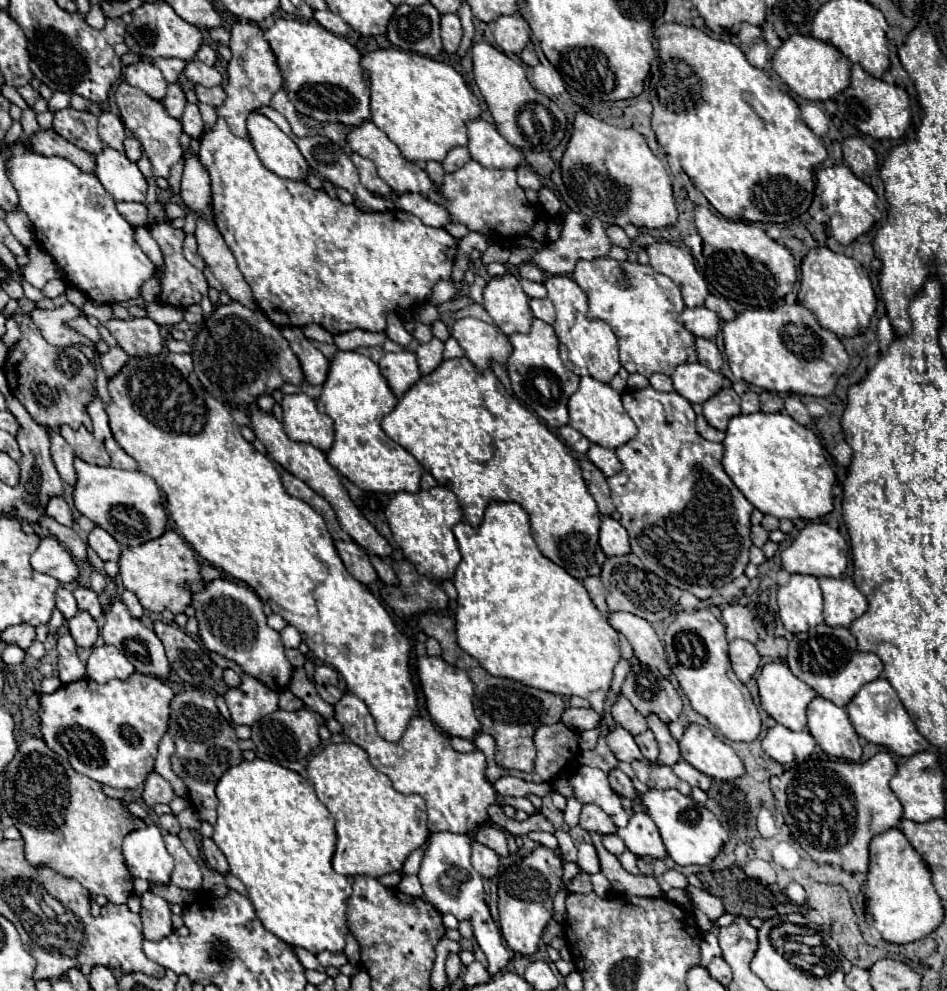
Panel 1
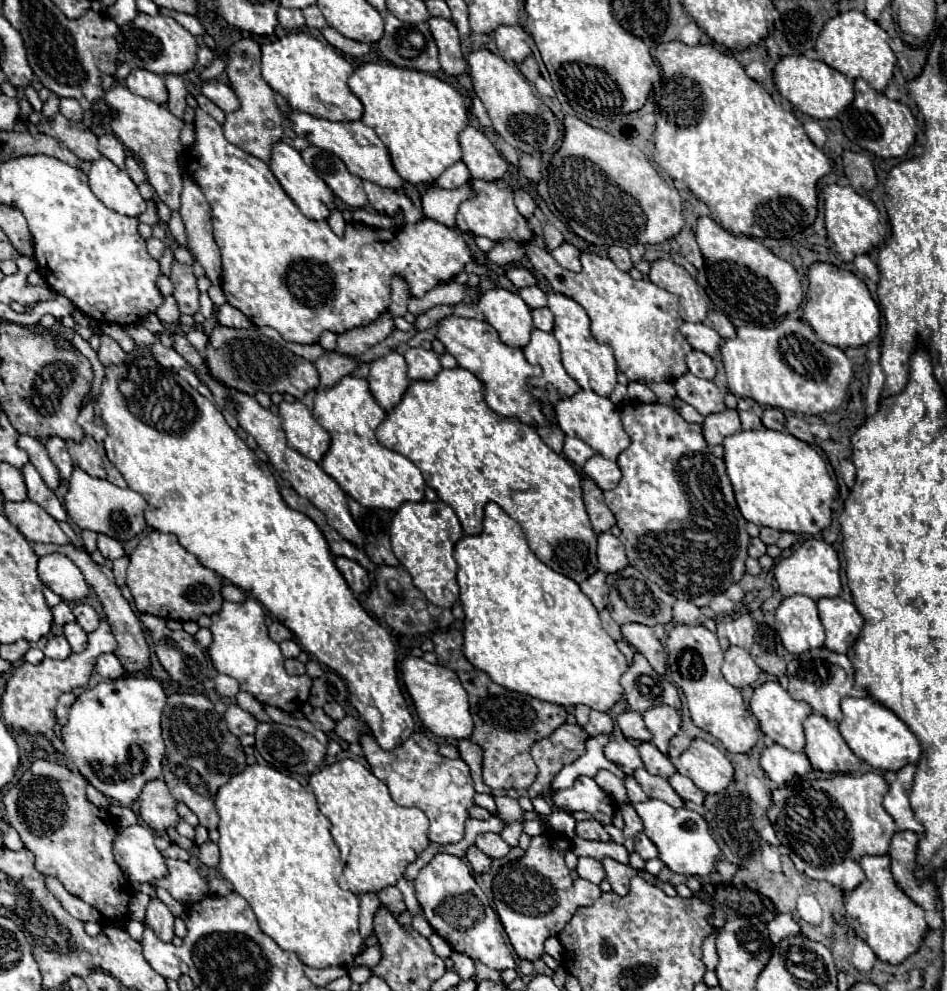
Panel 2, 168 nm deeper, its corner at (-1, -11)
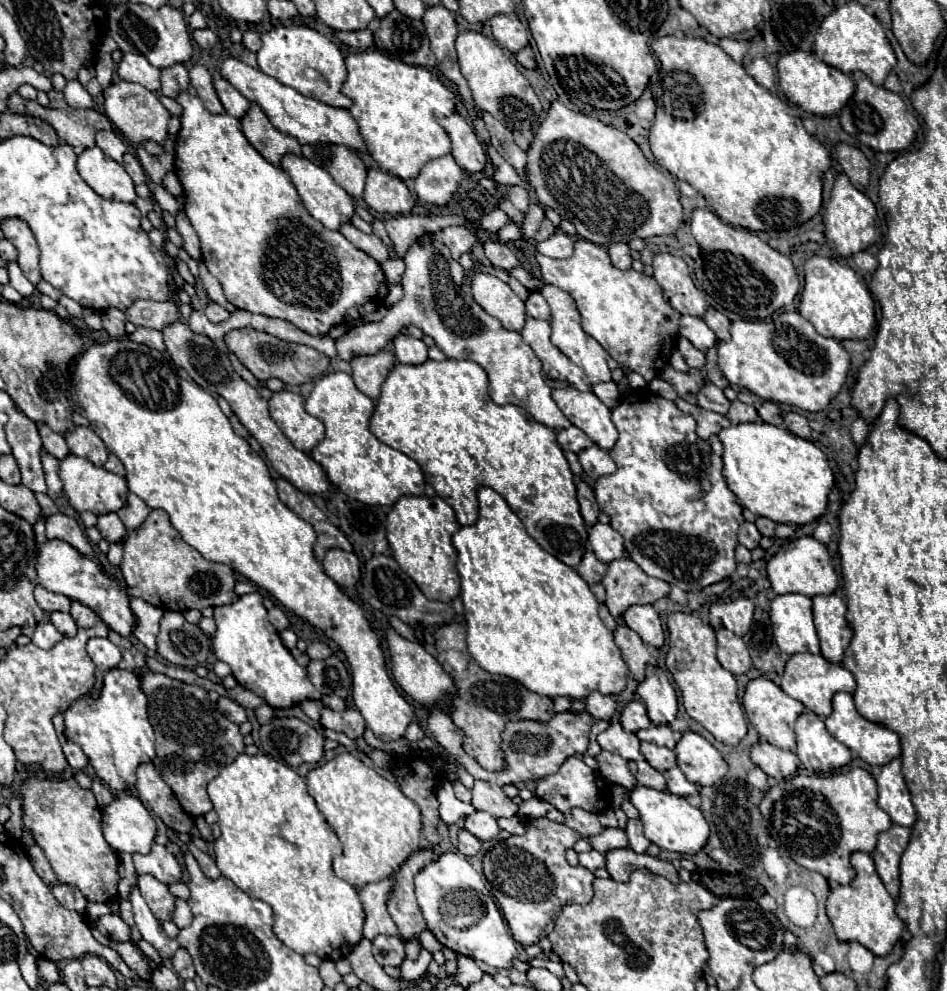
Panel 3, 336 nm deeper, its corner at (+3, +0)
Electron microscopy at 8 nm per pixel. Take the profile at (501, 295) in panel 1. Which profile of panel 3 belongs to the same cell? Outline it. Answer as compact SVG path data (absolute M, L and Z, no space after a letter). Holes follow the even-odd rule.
M477 272L473 276L473 298L491 316L495 316L503 328L519 332L527 320L523 300L497 276Z

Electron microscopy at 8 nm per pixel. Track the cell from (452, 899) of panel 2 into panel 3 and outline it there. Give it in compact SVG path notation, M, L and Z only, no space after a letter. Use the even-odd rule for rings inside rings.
M449 852L441 854L439 860L427 864L413 880L415 900L427 922L427 928L435 938L457 954L481 960L491 968L511 968L517 958L517 944L511 930L495 906L489 890L483 884L481 874L467 862L465 856Z

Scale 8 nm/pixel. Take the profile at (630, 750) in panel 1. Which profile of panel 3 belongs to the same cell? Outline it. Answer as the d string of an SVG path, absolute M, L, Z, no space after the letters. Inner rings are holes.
M617 720L611 722L609 728L599 734L597 740L599 740L603 750L615 752L615 754L619 754L625 760L641 760L643 758L643 754L639 752L641 740L635 734L625 732Z

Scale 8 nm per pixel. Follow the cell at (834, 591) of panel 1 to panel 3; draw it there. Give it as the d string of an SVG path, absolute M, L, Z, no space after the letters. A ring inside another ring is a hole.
M829 594L813 598L813 618L821 642L821 656L825 660L831 660L833 664L841 664L843 652L853 636L845 614L847 604L841 596Z

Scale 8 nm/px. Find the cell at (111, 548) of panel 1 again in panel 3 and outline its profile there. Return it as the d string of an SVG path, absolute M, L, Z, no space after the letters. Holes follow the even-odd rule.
M109 512L109 514L99 516L97 528L99 528L101 536L107 542L117 542L117 540L123 540L127 536L127 528L125 528L125 524L121 522L121 518L115 512Z

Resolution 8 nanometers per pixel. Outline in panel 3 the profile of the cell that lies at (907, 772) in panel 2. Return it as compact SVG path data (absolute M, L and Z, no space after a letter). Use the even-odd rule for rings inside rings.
M895 758L883 766L877 776L879 786L879 806L891 816L899 826L911 828L915 824L915 808L911 804L911 794L901 776L901 760Z

